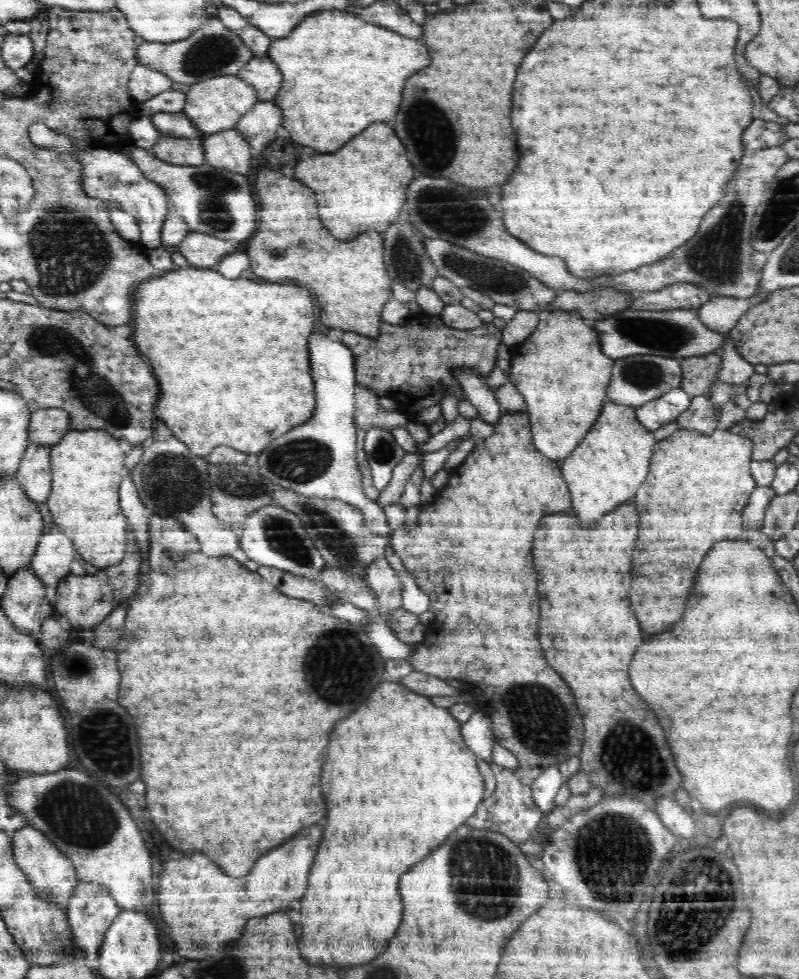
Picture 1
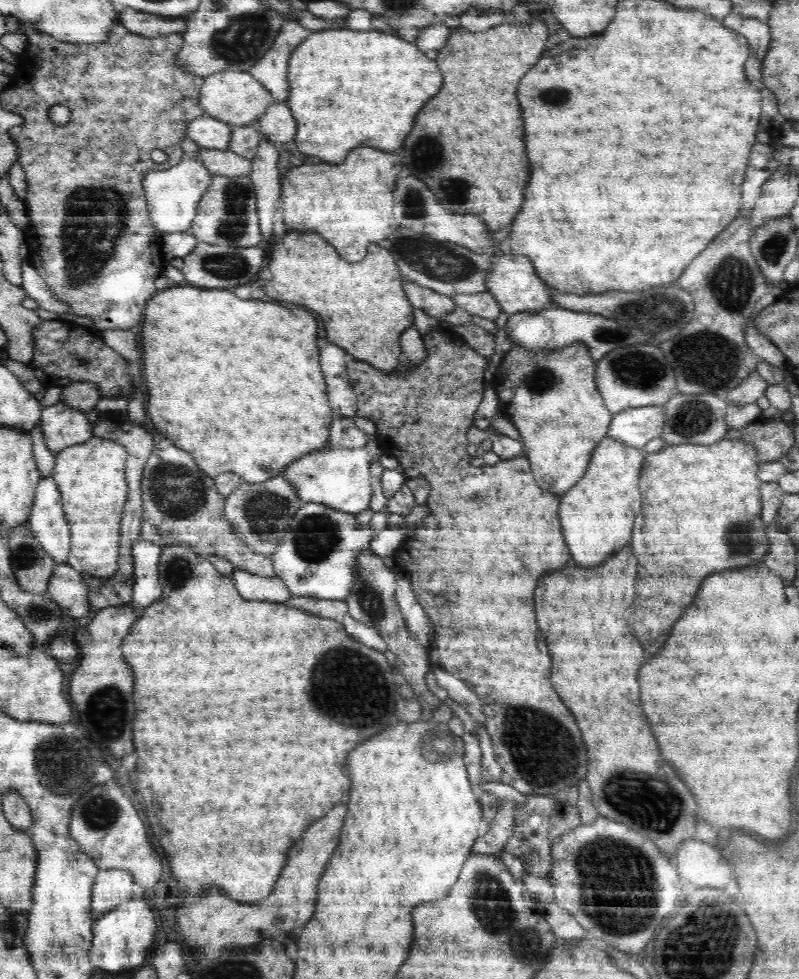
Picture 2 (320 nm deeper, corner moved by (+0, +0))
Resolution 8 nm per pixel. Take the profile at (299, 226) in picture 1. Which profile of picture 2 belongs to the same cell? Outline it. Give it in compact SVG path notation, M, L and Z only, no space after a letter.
M316 232L288 234L282 242L276 242L270 260L272 280L264 287L270 298L312 309L312 312L320 316L328 340L332 344L340 344L340 348L346 348L350 354L354 354L355 359L367 361L378 369L386 370L396 368L396 364L400 364L400 336L406 328L412 326L414 315L412 303L404 292L404 279L388 249L378 243L372 243L368 246L364 260L348 261Z

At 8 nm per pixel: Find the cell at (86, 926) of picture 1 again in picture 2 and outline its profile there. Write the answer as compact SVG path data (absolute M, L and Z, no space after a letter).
M99 869L92 884L92 902L89 914L94 919L132 899L134 879L128 871L120 869Z

